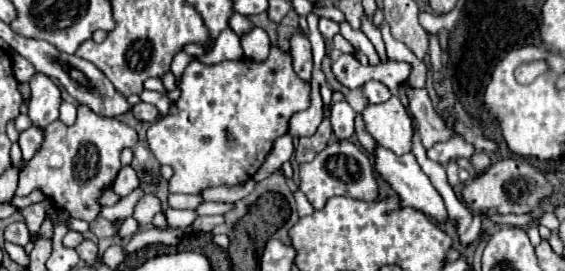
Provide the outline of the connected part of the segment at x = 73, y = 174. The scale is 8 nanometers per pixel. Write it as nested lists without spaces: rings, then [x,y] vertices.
[[[78,105],[78,117],[74,125],[64,125],[60,119],[50,123],[44,129],[44,141],[30,161],[20,169],[20,185],[16,195],[30,195],[34,189],[40,189],[48,195],[56,207],[68,209],[76,219],[94,221],[98,217],[98,197],[102,189],[110,185],[120,171],[120,153],[124,147],[134,147],[136,131],[118,119],[104,119],[88,107]]]

